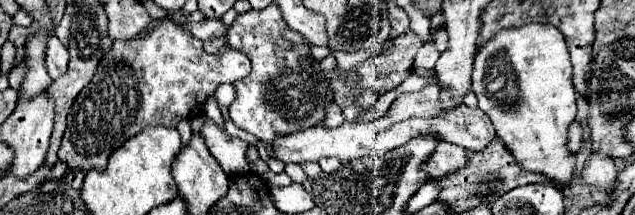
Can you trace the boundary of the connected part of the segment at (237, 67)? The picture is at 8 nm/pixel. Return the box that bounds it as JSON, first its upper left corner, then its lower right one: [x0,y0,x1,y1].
[58,19,250,171]

